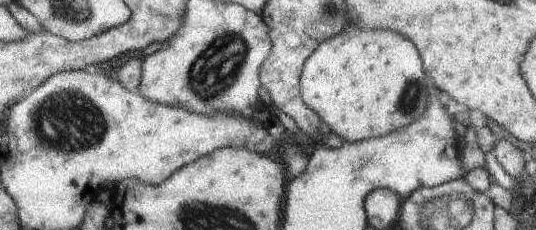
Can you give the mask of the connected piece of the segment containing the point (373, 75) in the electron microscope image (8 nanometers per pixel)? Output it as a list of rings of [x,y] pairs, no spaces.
[[[347,28],[337,38],[317,46],[317,54],[305,63],[305,74],[300,74],[300,95],[305,103],[320,115],[329,128],[347,143],[384,137],[390,132],[412,123],[426,107],[426,97],[432,80],[425,76],[413,44],[395,32],[383,30],[355,30]]]

